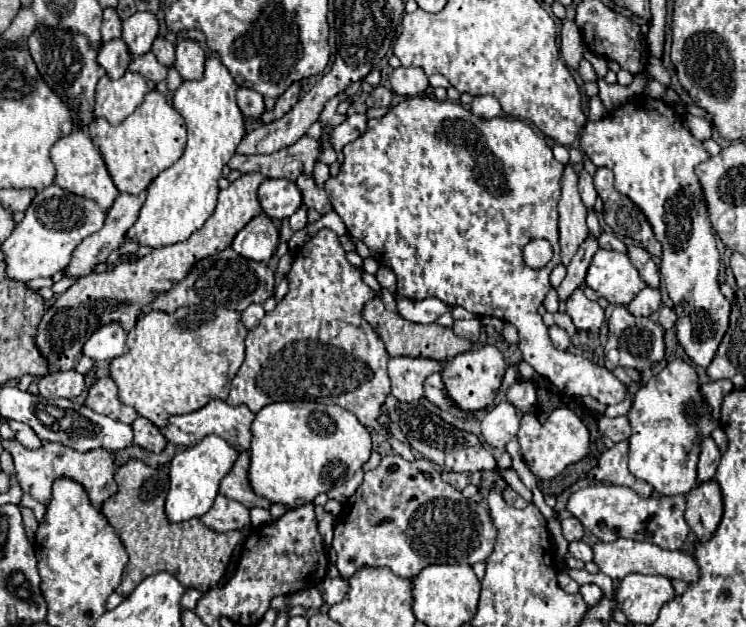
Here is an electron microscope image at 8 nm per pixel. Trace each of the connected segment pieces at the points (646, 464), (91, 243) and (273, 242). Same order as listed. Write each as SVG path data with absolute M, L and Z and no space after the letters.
M670 360L660 374L640 386L626 416L632 424L630 472L652 484L662 496L688 494L698 482L696 464L700 442L718 426L712 422L710 408L702 400L694 368L682 360Z
M146 192L142 194L136 194L136 196L130 196L130 194L120 194L114 202L114 208L108 210L108 216L104 220L104 226L102 230L90 234L86 240L82 240L82 244L78 244L78 248L74 248L72 252L72 260L70 264L64 268L64 276L66 278L82 278L82 276L88 276L94 272L94 268L102 262L106 262L108 254L116 248L122 246L124 242L124 234L128 232L128 228L134 224L134 220L138 218L138 208L142 208L144 204L144 198L146 198Z
M260 214L252 218L232 240L230 248L240 256L256 262L268 262L278 246L278 228L274 222Z

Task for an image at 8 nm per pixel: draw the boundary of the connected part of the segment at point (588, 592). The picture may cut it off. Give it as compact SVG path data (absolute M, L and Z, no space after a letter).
M586 584L586 586L582 586L582 588L580 588L580 594L582 594L584 602L588 604L588 610L602 600L602 590L600 590L596 584Z

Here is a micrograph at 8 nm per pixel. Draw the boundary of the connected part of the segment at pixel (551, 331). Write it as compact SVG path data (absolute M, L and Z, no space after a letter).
M554 324L554 326L548 328L548 336L550 336L554 348L558 348L558 350L568 350L568 346L570 346L570 336L566 334L564 328L560 328L560 326Z

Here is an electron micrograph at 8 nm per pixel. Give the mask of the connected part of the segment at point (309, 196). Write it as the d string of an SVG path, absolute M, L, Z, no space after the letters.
M298 176L296 186L300 188L300 192L302 192L302 200L304 200L304 204L306 204L308 208L318 210L320 214L326 214L326 212L332 210L330 200L328 200L324 188L316 186L316 182L314 182L312 176Z

